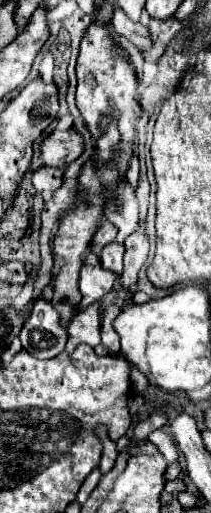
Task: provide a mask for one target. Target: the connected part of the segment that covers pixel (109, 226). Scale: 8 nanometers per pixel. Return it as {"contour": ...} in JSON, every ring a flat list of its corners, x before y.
{"contour":[[105,219,105,221,101,223,101,227,97,229,97,233,93,235,93,243,91,243,93,253,99,255,99,251,101,251,105,245,109,245,109,243,115,241,115,235,117,235,117,227,113,227,113,223]]}

